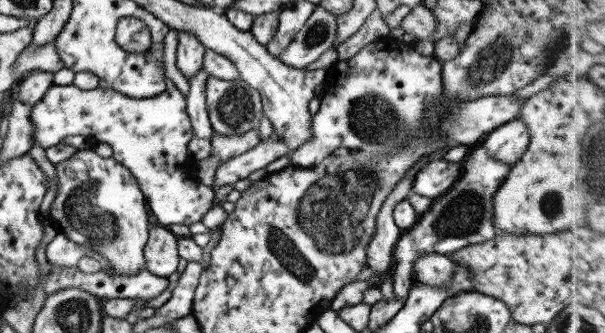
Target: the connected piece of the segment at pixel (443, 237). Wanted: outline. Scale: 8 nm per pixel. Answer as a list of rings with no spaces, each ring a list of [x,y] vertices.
[[[481,144],[472,146],[462,160],[462,173],[454,186],[439,198],[433,200],[431,207],[419,216],[413,228],[402,235],[395,246],[394,295],[407,298],[414,282],[414,263],[426,253],[450,254],[467,245],[485,243],[495,237],[497,229],[493,220],[493,196],[499,186],[506,181],[511,171],[511,163],[503,163],[493,158],[488,149]]]

